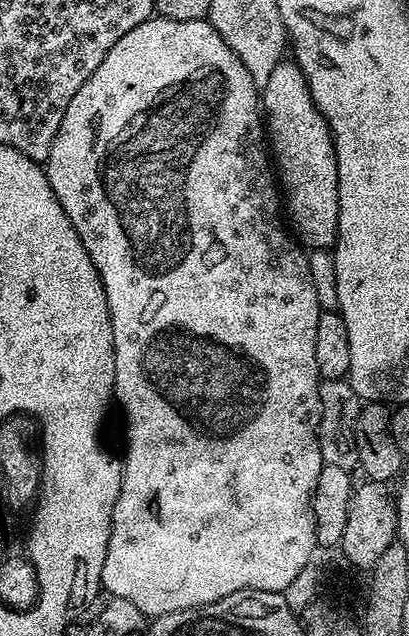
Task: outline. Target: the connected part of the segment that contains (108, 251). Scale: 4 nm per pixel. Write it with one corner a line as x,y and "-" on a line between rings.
152,16
149,20
139,23
139,27
131,27
111,51
99,63
99,67
79,87
79,91
67,103
63,123
59,123
59,131
51,143
51,151
43,162
47,179
51,183
51,191
55,191
55,199
67,211
67,219
75,227
79,239
83,239
83,247
87,247
87,255
91,255
91,263
99,271
99,279
107,291
107,307
111,311
111,331
115,343
115,383
113,396
116,404
121,404
121,413
125,416
125,453
123,452
123,468
121,470
121,490
119,499
115,499
115,511
111,523
111,539
107,543
107,559
103,559
103,575
101,584
104,592
110,598
126,601
145,614
146,618
162,617
168,613
178,613
184,609
198,609
204,605
215,603
227,595
240,589
258,589
284,594
286,587
314,560
313,549
318,548
315,539
315,515
313,514
313,488
319,479
319,471
323,464
317,438
317,419
321,411
321,376
319,367
315,367
315,331
319,328
319,315
323,312
319,299
315,295
315,283
311,283
308,256
299,248
298,242
291,236
286,222
283,220
283,201
279,196
279,185
275,180
275,169
271,164
271,153
267,148
267,130
263,124
263,110
259,104
259,87
254,84
249,72
240,59
227,47
223,35
215,31
208,19
203,21
176,21
166,17

